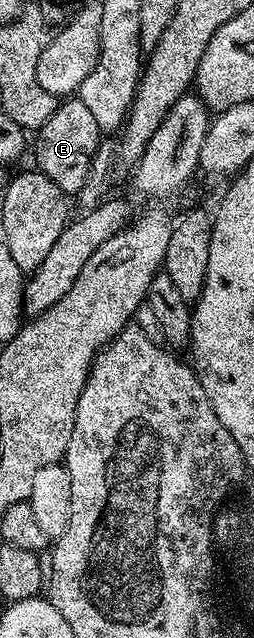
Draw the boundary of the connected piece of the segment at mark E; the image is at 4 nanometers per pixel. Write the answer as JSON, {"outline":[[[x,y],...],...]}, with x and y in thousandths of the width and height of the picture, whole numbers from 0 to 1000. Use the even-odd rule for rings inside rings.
{"outline":[[[260,154],[232,161],[228,171],[173,191],[165,201],[146,202],[150,221],[130,221],[126,245],[150,249],[146,268],[169,270],[236,298],[264,304],[303,304],[339,290],[354,276],[354,263],[409,208],[394,197],[378,197],[378,183],[331,166],[331,160],[303,154]]]}

